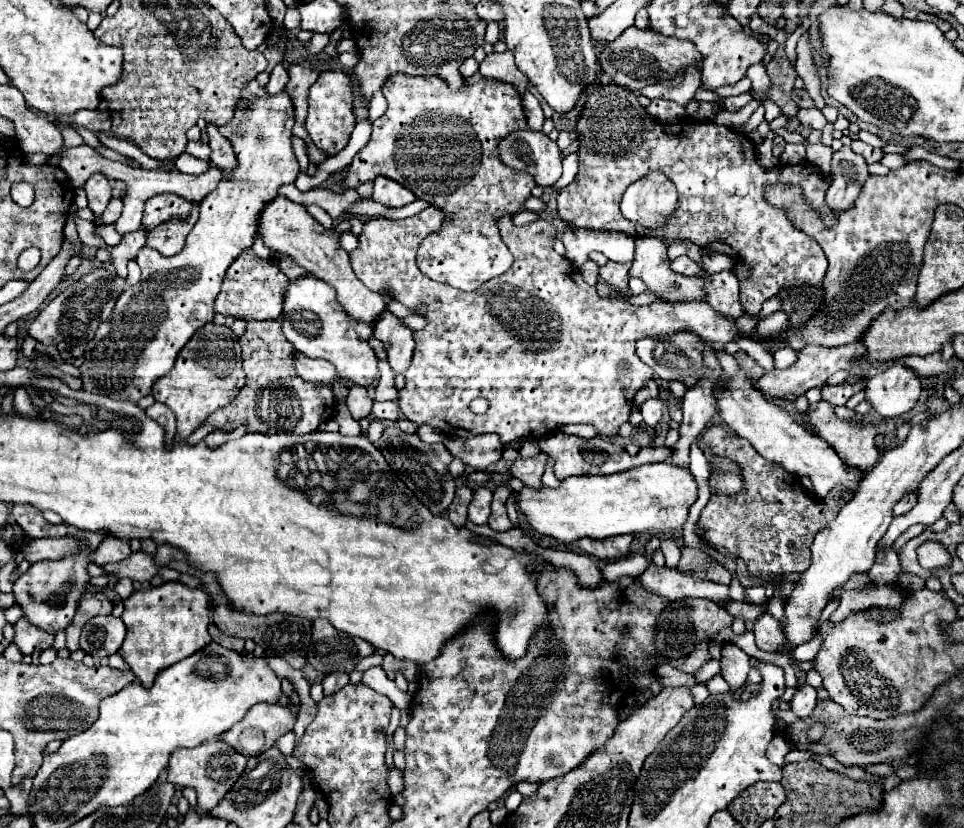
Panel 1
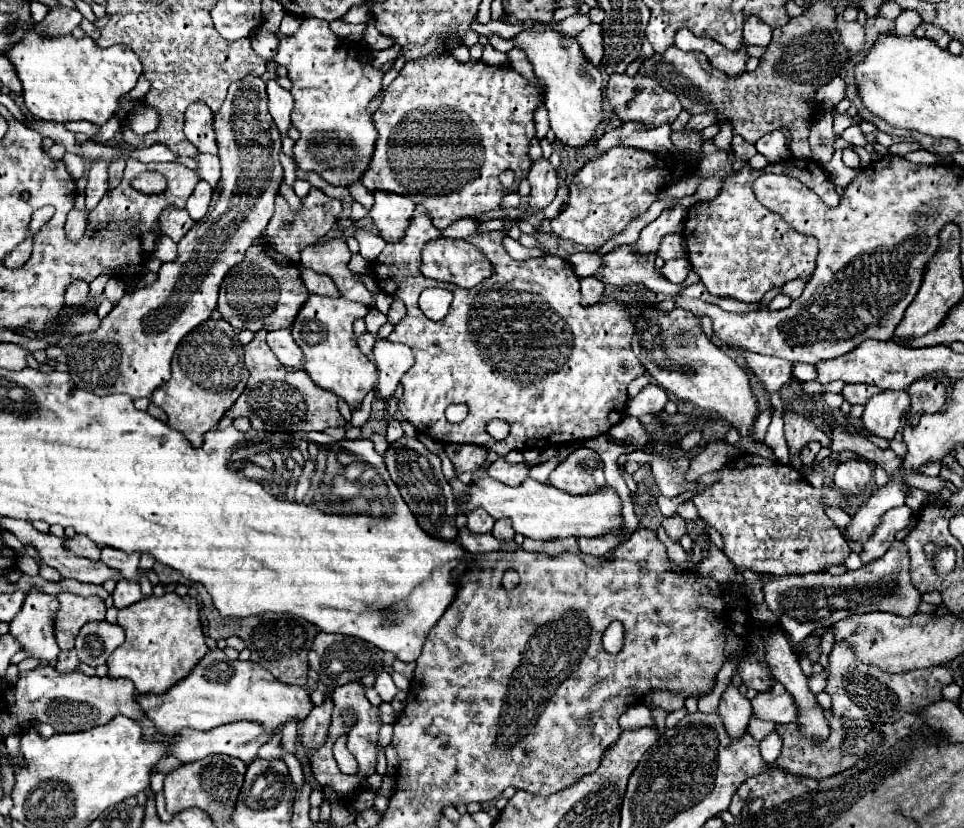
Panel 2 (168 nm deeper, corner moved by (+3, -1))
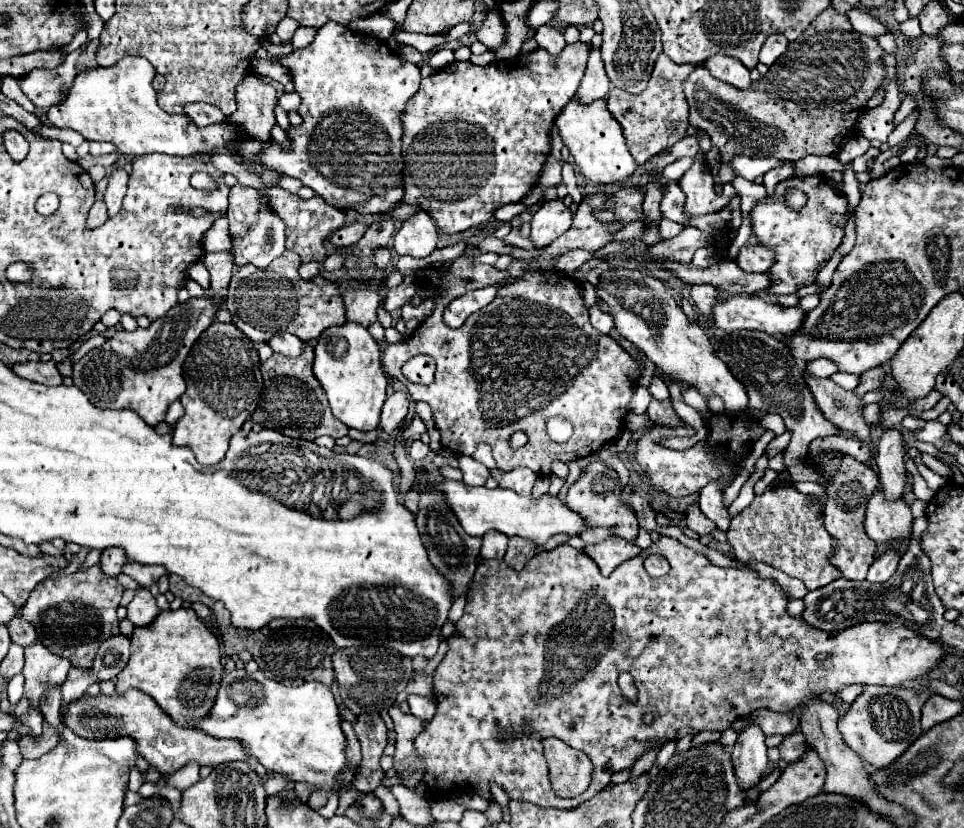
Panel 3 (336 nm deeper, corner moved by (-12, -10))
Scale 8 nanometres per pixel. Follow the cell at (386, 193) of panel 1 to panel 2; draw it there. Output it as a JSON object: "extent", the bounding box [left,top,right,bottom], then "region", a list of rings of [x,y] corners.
{"extent":[369,193,415,243],"region":[[[373,193],[373,195],[375,195],[375,205],[369,211],[369,215],[375,221],[379,235],[387,243],[401,241],[401,235],[405,235],[405,229],[413,219],[415,203],[409,201],[409,197],[393,193]]]}

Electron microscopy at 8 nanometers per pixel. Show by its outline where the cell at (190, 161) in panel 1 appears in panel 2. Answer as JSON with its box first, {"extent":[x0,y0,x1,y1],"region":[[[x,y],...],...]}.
{"extent":[197,155,221,189],"region":[[[199,155],[197,157],[199,161],[199,169],[197,173],[201,175],[203,181],[207,181],[213,189],[217,189],[217,183],[219,183],[219,177],[221,177],[221,169],[219,169],[219,157],[217,155]]]}

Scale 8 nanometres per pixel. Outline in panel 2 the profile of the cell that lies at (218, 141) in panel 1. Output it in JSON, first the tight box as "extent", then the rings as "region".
{"extent":[185,105,217,155],"region":[[[189,105],[185,111],[185,135],[199,149],[199,153],[217,155],[217,141],[213,133],[213,113],[207,105]]]}

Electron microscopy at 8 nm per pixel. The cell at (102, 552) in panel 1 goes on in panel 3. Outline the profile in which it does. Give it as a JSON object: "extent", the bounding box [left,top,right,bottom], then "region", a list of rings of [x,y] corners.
{"extent":[122,562,166,588],"region":[[[126,562],[122,572],[128,574],[130,578],[134,578],[140,586],[146,586],[146,588],[156,584],[156,580],[162,574],[166,574],[164,566],[144,566],[144,564],[138,564],[138,562]]]}

